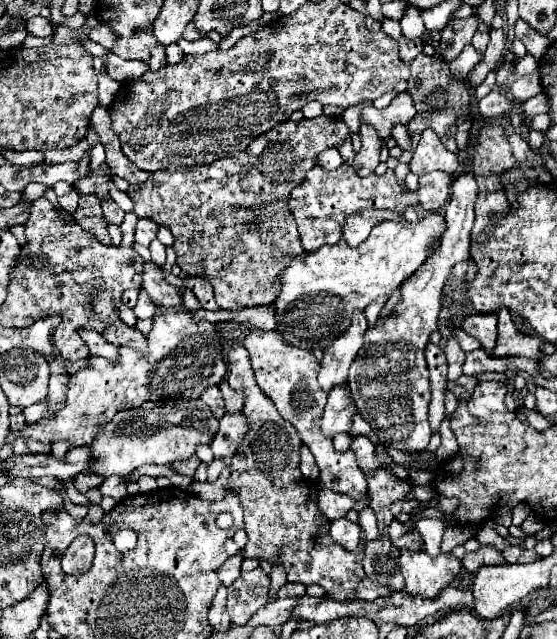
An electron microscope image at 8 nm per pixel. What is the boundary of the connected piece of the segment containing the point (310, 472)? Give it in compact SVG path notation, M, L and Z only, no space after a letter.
M306 445L302 447L300 457L299 469L302 471L302 477L304 477L306 481L314 481L314 479L318 477L318 467L316 467L316 461L314 461L314 457L312 457L312 453L308 451Z

